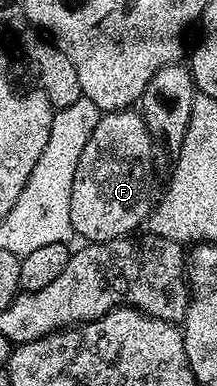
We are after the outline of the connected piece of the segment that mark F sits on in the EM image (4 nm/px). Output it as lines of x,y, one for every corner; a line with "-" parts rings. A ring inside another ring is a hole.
130,107
120,109
114,113
102,113
99,123
95,123
95,131
91,131
91,139
87,139
87,147
83,147
83,155
79,155
79,167
75,167
75,183
71,183
71,223
73,224
73,232
79,238
89,243
99,241
114,241
116,237
128,237
134,231
146,224
150,213
153,211
155,204
155,193
153,197
153,153
155,154
155,146
151,135
145,126
145,118
141,116
136,108

